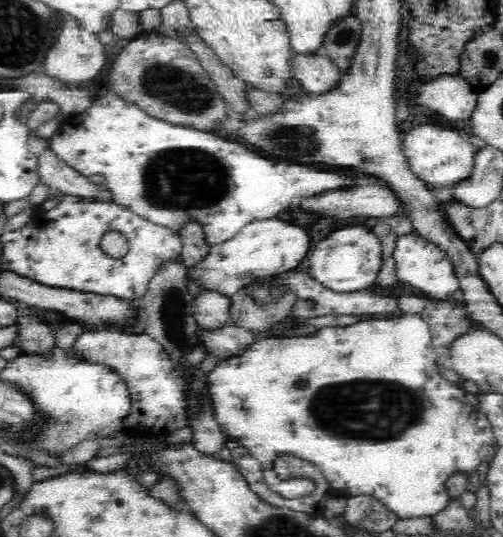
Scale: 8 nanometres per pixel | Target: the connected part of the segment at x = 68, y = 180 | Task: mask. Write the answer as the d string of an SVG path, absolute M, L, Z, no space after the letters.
M49 147L38 155L40 182L70 196L95 197L97 201L113 202L113 194L104 183L93 183L89 177L67 165Z

